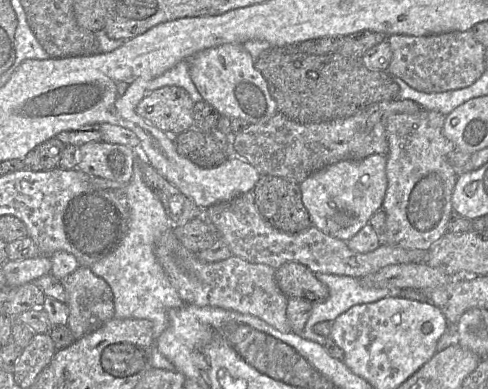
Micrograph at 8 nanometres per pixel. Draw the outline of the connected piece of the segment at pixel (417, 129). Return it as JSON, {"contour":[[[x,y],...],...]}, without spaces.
{"contour":[[[421,109],[416,113],[393,113],[386,118],[385,130],[389,145],[386,155],[387,189],[381,210],[386,213],[386,231],[381,243],[405,249],[428,251],[446,233],[452,209],[452,193],[458,174],[448,162],[454,144],[443,133],[445,116],[437,111]]]}

